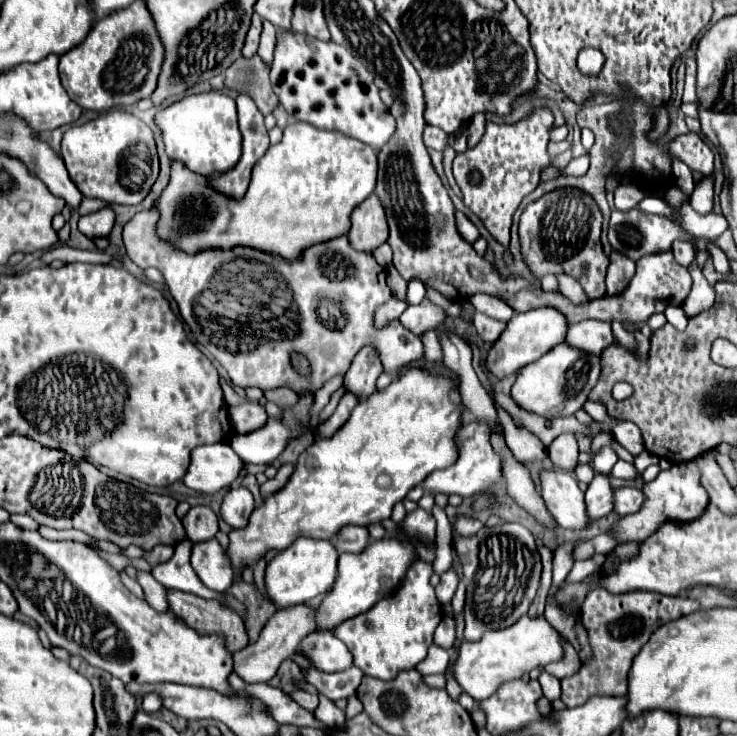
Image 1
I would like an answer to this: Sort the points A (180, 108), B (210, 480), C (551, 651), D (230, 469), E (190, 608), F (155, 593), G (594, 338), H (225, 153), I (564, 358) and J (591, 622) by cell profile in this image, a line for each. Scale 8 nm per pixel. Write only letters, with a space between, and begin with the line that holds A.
A H
B D
C
E
F
G
I
J

